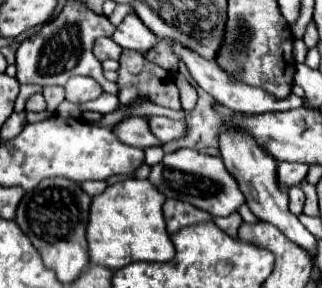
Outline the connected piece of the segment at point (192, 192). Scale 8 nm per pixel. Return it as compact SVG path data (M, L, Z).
M179 149L165 155L161 163L151 167L149 181L165 197L187 201L203 211L209 211L213 217L227 217L245 203L245 195L241 193L233 175L229 175L229 171L225 169L221 157L209 157L195 149Z

